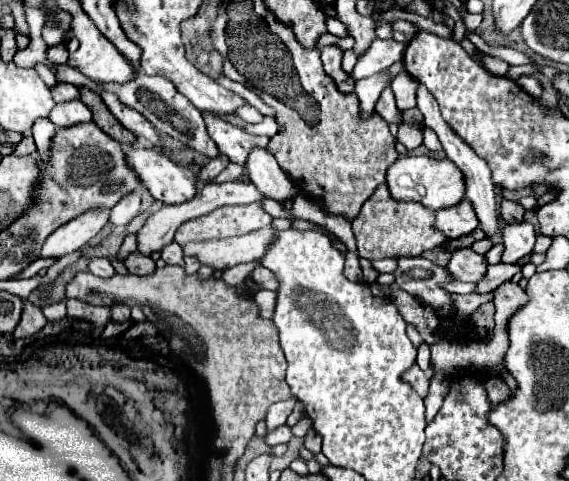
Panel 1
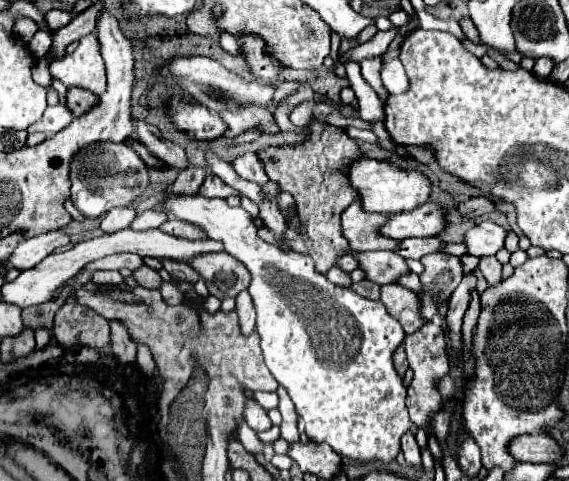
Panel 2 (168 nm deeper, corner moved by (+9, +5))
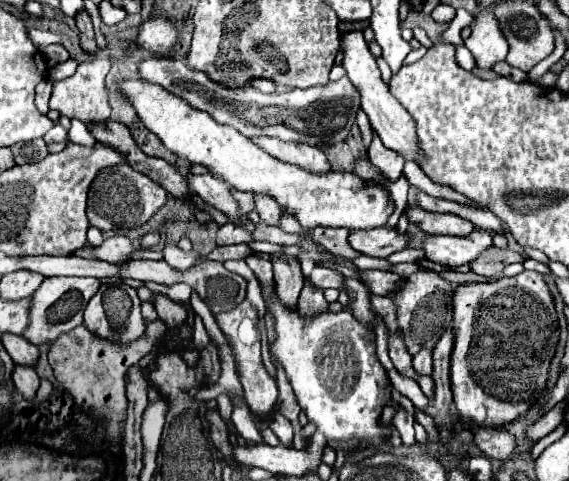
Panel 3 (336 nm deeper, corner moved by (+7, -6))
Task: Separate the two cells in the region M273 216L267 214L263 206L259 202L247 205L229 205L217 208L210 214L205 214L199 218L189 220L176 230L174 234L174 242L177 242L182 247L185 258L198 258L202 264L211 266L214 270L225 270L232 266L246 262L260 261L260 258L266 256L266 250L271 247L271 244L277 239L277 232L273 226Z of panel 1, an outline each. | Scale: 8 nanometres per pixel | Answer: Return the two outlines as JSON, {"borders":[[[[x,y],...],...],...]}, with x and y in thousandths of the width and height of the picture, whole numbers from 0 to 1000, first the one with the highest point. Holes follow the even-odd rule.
{"borders":[[[[455,420],[392,428],[318,466],[306,486],[306,503],[322,514],[337,503],[408,495],[475,470],[478,462],[480,449]]],[[[475,468],[408,495],[337,503],[320,520],[325,536],[344,534],[353,551],[392,563],[418,549],[457,543],[487,497],[487,482]]]]}

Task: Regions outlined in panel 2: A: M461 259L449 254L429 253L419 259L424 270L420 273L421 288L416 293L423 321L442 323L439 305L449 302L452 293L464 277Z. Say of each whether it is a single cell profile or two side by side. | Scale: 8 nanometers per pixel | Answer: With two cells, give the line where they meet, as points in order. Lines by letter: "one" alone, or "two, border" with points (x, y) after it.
A: one

